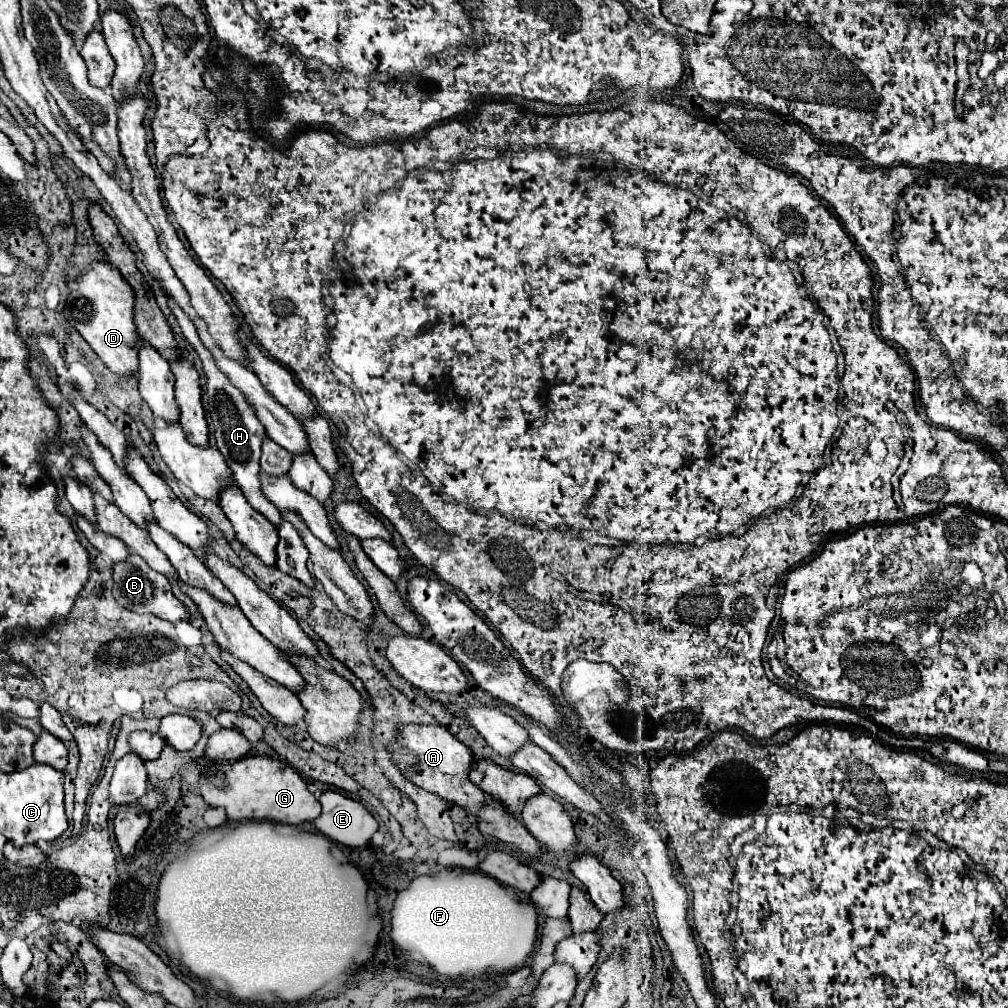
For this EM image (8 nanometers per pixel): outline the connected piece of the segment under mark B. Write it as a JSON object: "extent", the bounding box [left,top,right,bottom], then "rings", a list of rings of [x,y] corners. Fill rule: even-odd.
{"extent":[112,555,190,623],"rings":[[[130,555],[124,563],[116,563],[112,571],[114,571],[114,597],[122,607],[134,613],[150,613],[170,623],[190,621],[190,611],[172,595],[170,581],[158,571],[150,569],[142,557]]]}

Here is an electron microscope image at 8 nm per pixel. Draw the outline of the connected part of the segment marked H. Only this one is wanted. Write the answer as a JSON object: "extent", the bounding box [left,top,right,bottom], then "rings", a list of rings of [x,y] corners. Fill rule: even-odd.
{"extent":[168,299,280,527],"rings":[[[168,299],[168,305],[172,309],[172,313],[178,319],[178,325],[182,327],[182,333],[186,337],[186,341],[196,349],[200,361],[202,361],[202,371],[206,375],[206,393],[208,393],[208,413],[212,419],[212,427],[214,427],[214,437],[216,437],[216,447],[220,449],[220,453],[224,455],[228,467],[232,469],[232,477],[236,481],[236,485],[242,489],[244,497],[250,501],[250,505],[262,513],[268,521],[272,521],[276,527],[280,523],[280,511],[262,495],[260,491],[260,481],[258,481],[258,471],[260,471],[260,445],[264,441],[264,427],[258,423],[258,419],[254,417],[252,409],[248,407],[244,395],[234,389],[234,385],[226,379],[226,375],[216,367],[212,355],[208,353],[208,349],[200,343],[198,333],[194,323],[188,319],[188,315],[172,301]]]}

